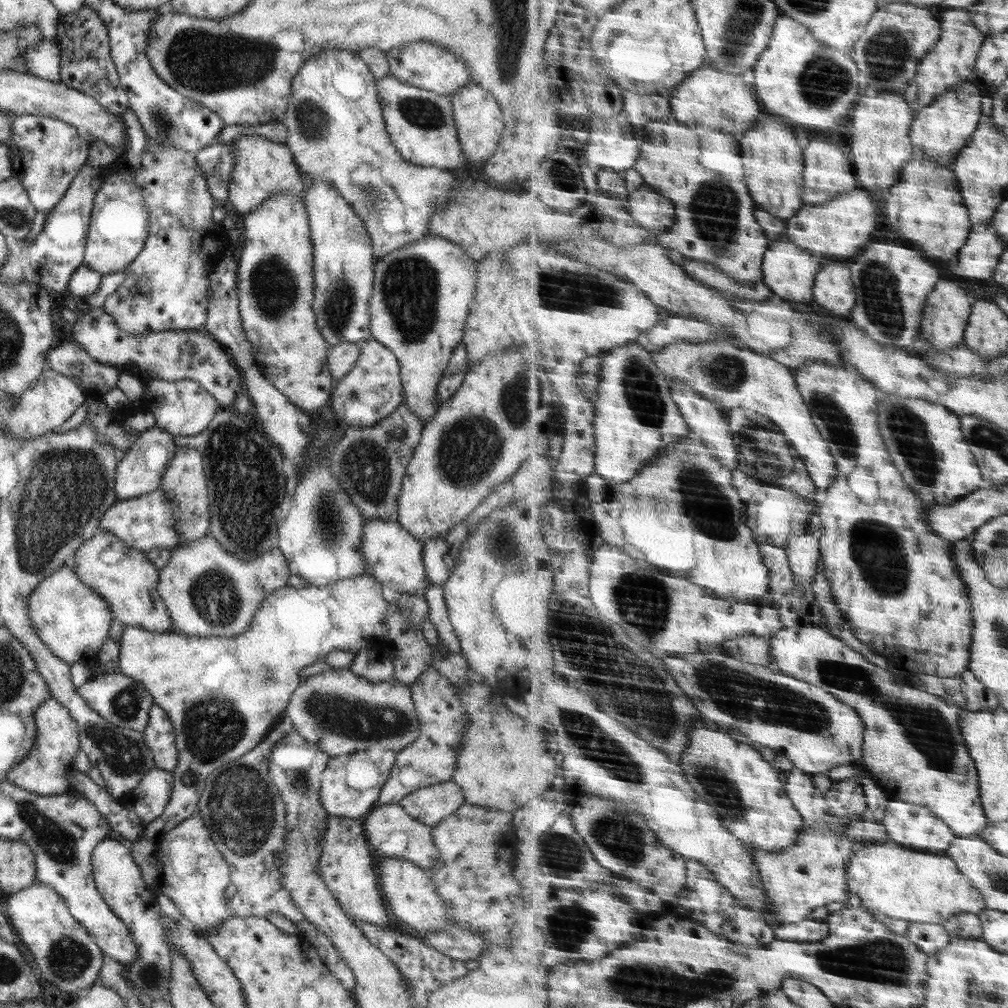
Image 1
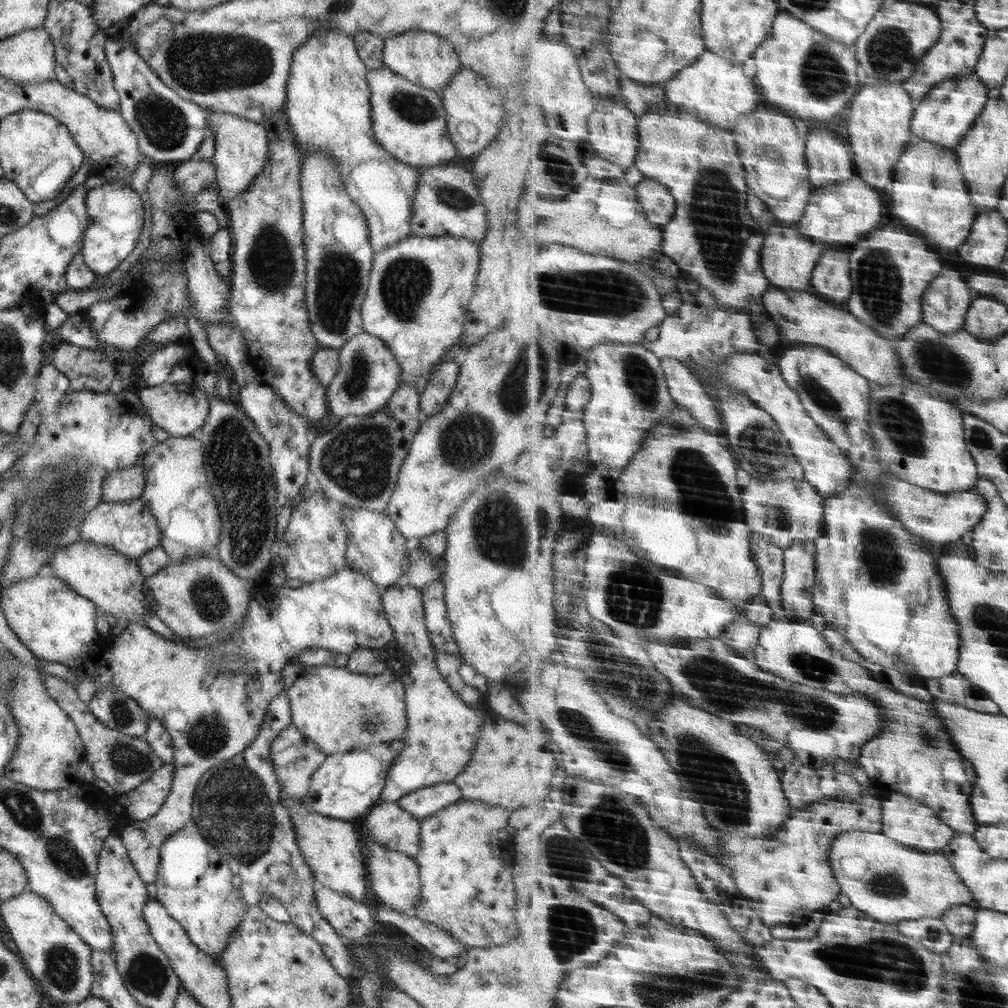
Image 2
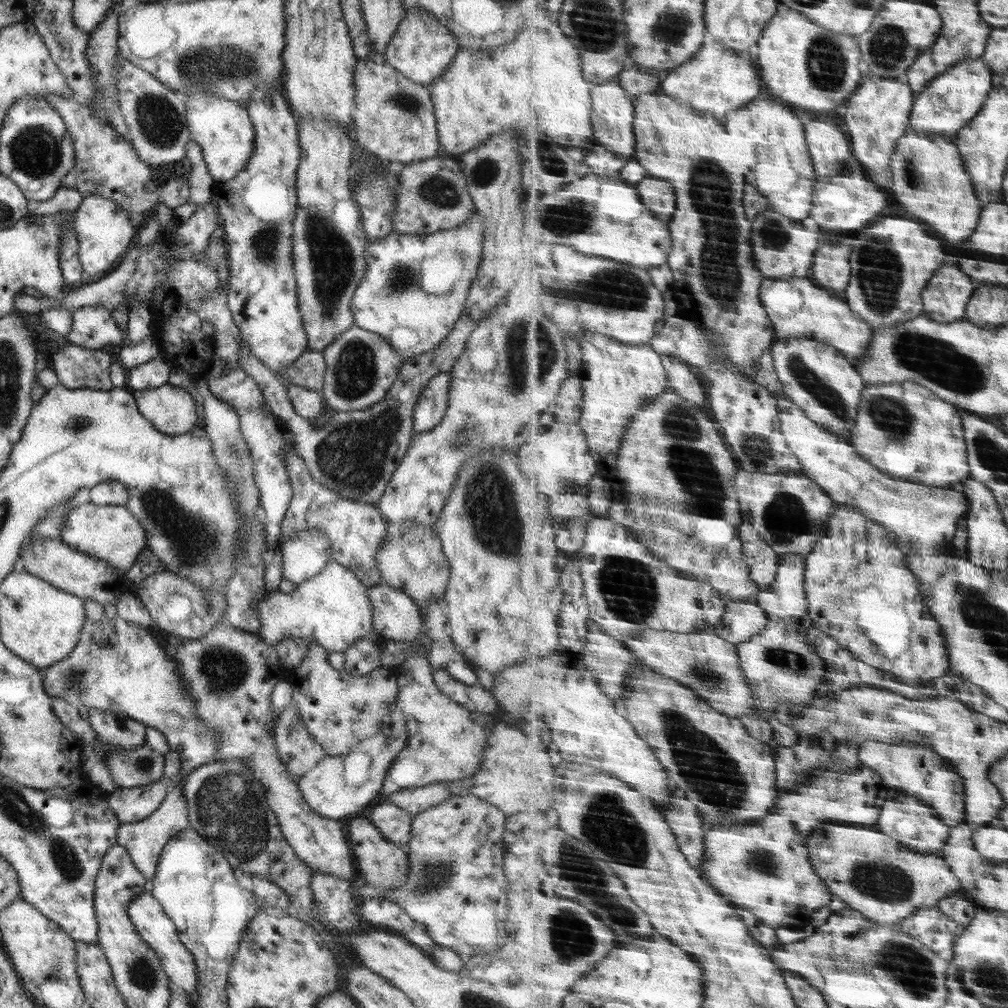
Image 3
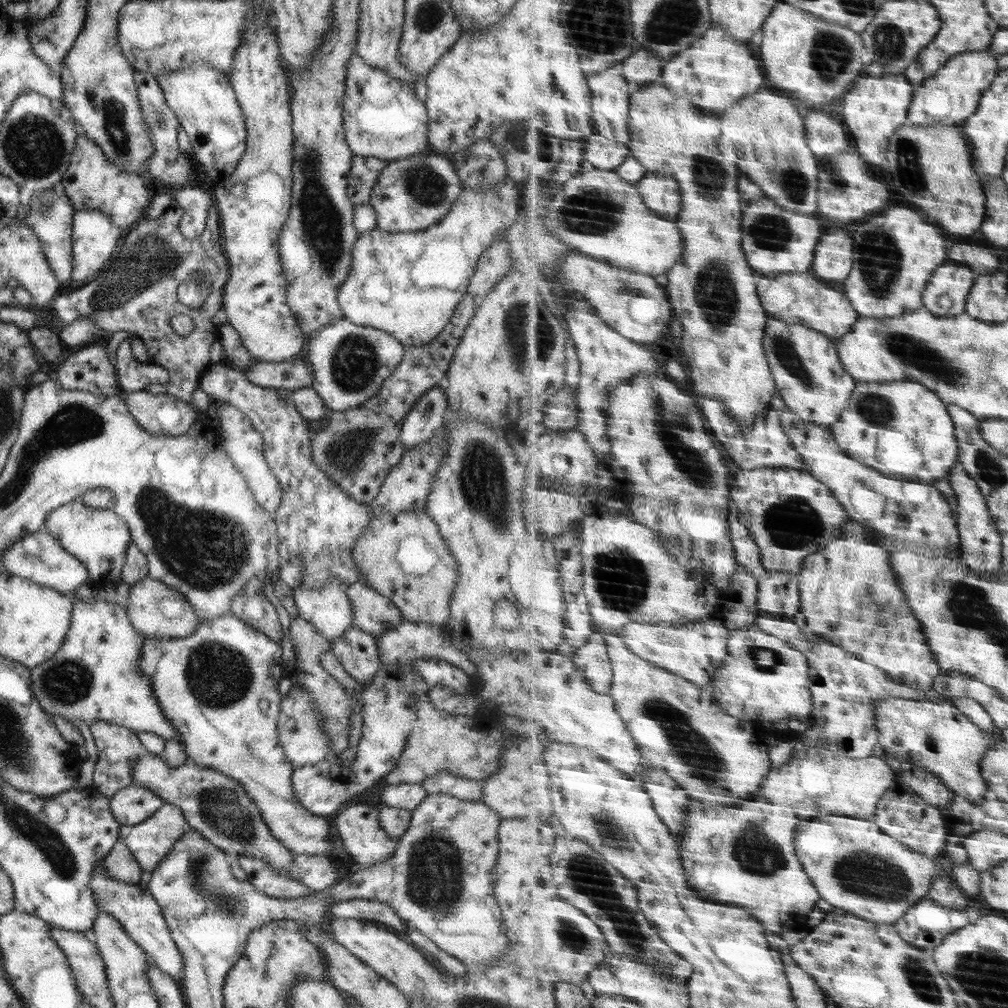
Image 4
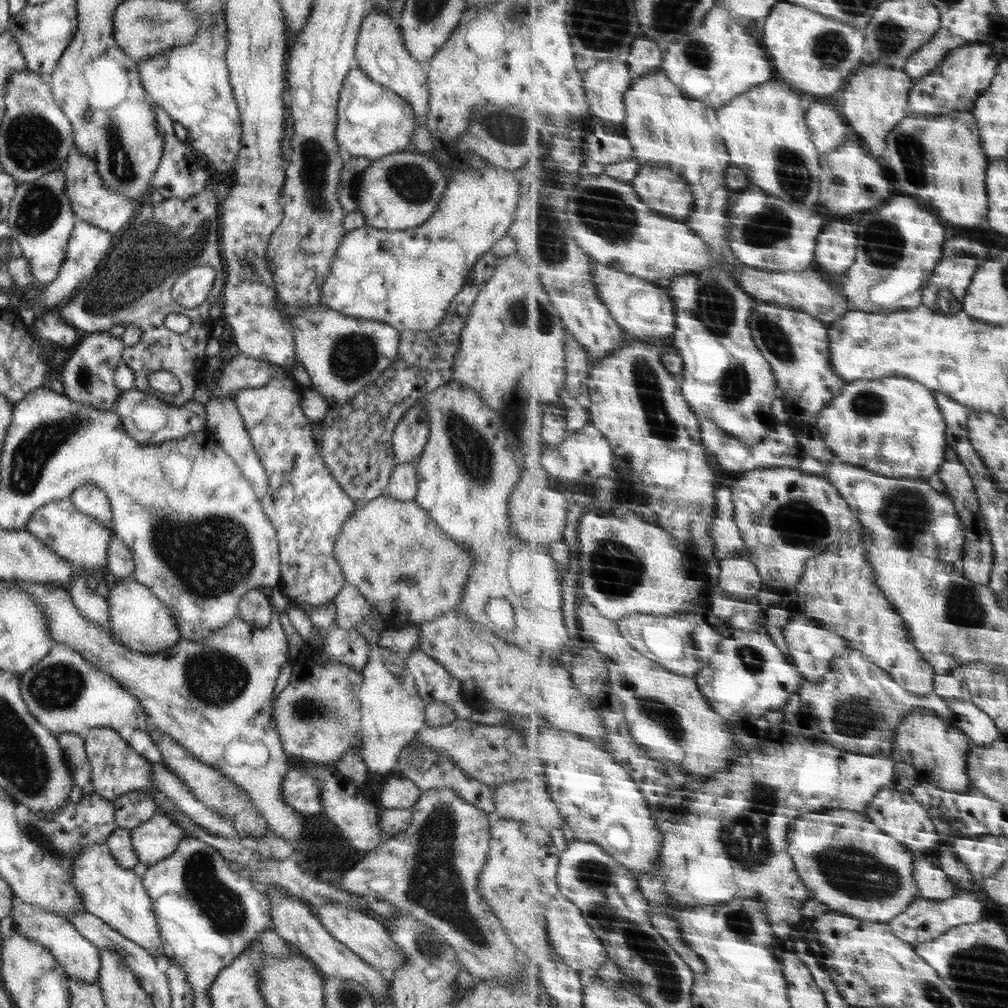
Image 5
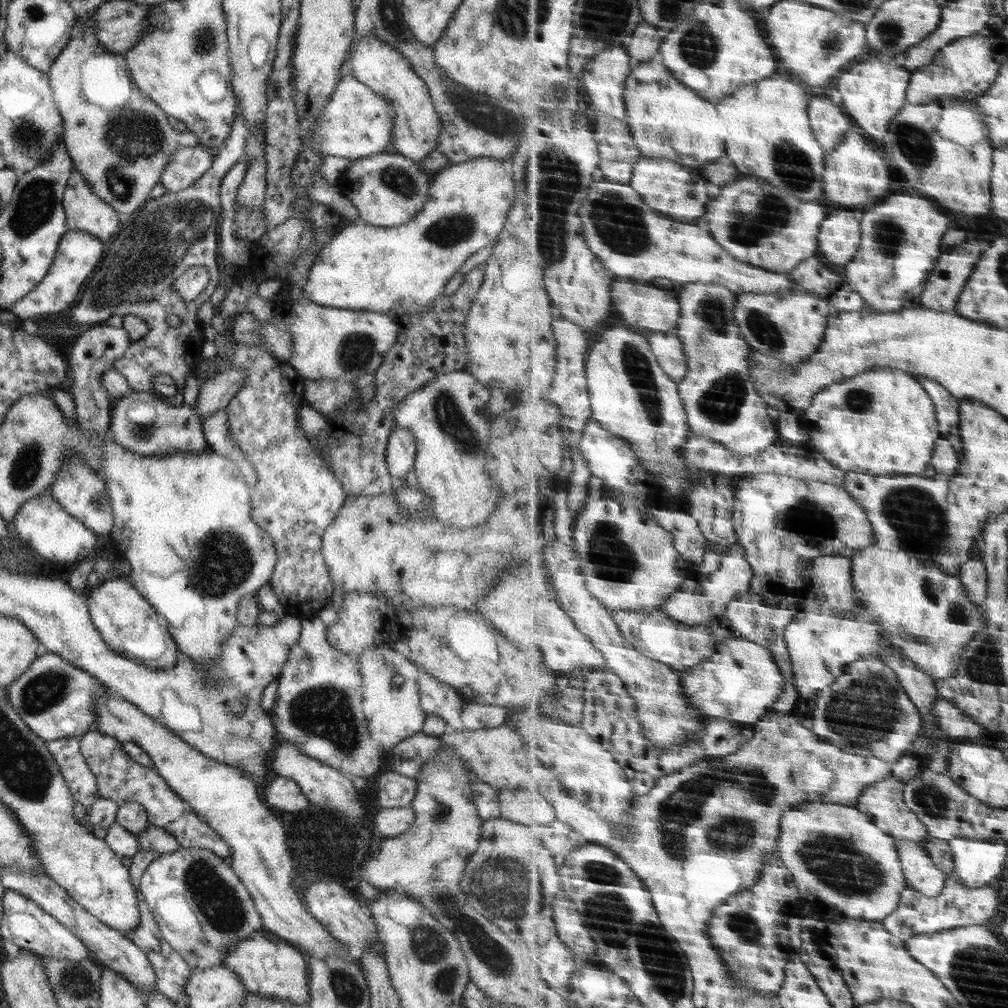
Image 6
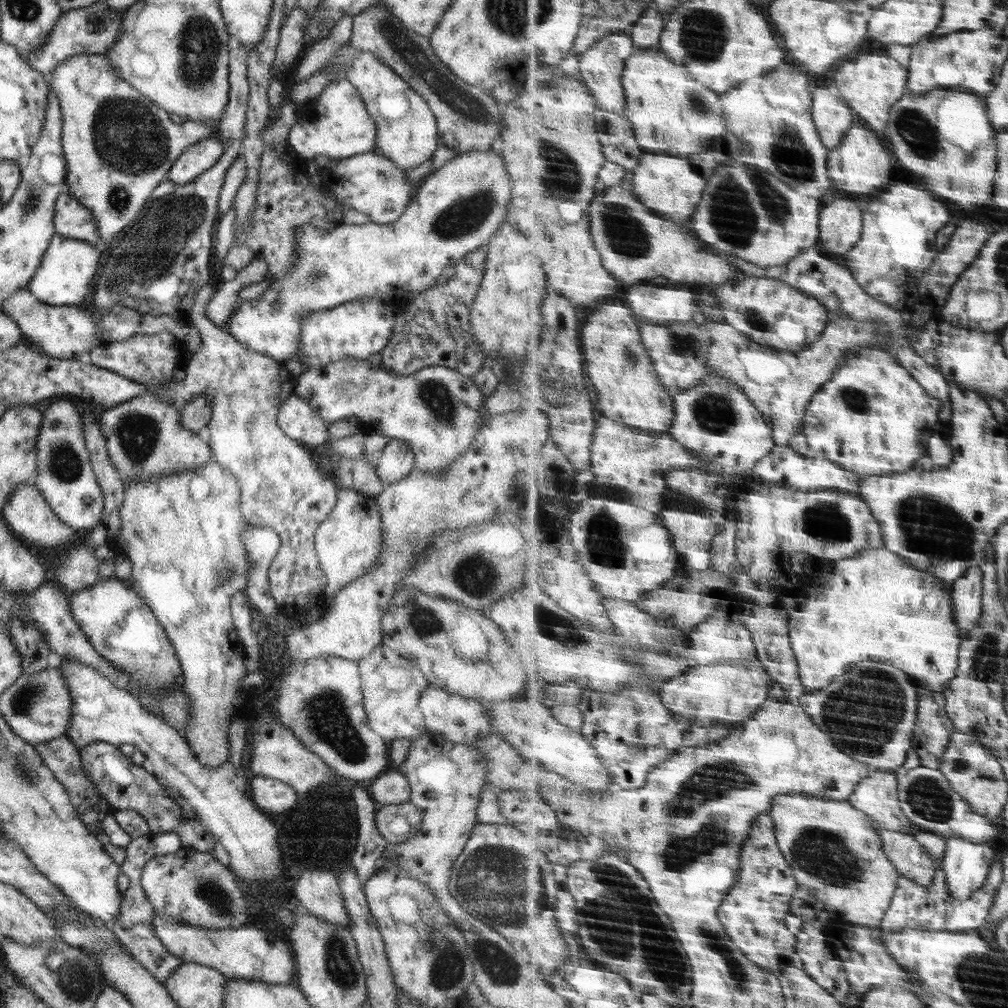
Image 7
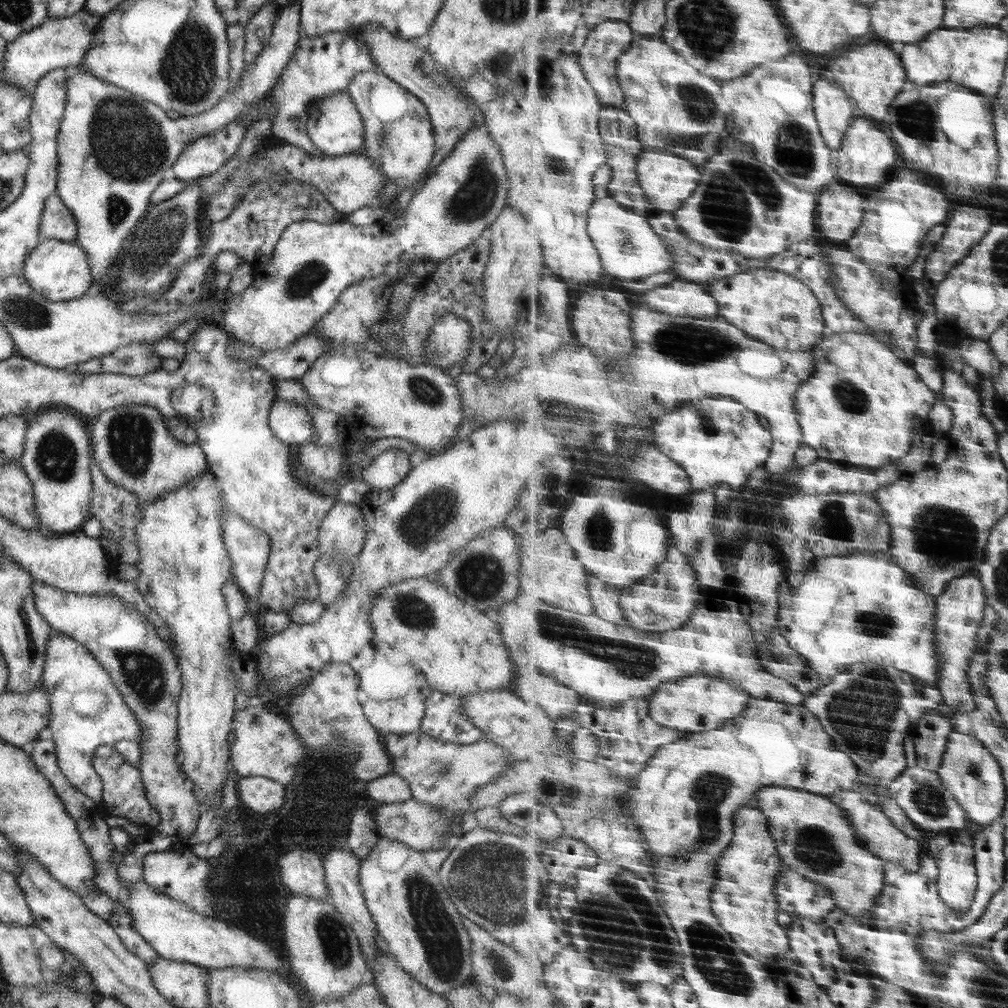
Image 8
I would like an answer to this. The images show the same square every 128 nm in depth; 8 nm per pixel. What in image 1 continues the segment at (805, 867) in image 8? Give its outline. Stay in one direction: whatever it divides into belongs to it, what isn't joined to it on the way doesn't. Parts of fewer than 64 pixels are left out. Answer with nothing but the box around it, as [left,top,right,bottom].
[848,840,985,924]

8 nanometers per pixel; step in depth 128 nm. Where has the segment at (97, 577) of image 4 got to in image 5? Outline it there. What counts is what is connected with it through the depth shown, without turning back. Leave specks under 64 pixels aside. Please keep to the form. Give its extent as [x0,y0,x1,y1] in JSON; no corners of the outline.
[24,497,115,576]

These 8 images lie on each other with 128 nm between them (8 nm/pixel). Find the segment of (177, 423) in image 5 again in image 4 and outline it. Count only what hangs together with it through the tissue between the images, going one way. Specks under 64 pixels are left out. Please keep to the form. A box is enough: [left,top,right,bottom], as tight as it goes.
[123,390,197,437]

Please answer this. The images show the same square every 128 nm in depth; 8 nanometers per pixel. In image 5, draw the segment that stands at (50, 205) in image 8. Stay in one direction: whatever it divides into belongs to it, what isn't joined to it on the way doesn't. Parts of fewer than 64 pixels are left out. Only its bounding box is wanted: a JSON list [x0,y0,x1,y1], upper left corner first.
[62,149,139,235]

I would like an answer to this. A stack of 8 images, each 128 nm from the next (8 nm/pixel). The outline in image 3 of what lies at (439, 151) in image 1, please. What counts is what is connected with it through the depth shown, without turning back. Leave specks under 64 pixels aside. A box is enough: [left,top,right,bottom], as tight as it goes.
[350,58,437,166]

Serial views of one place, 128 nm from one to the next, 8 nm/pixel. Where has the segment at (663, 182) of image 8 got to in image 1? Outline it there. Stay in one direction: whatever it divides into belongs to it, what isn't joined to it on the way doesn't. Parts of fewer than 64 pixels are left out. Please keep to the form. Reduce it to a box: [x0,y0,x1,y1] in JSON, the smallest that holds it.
[629,186,676,232]

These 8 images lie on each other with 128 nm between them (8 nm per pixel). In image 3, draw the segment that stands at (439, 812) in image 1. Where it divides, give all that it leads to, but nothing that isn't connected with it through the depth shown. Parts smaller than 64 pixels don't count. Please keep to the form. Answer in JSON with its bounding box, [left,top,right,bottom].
[386,782,451,815]

